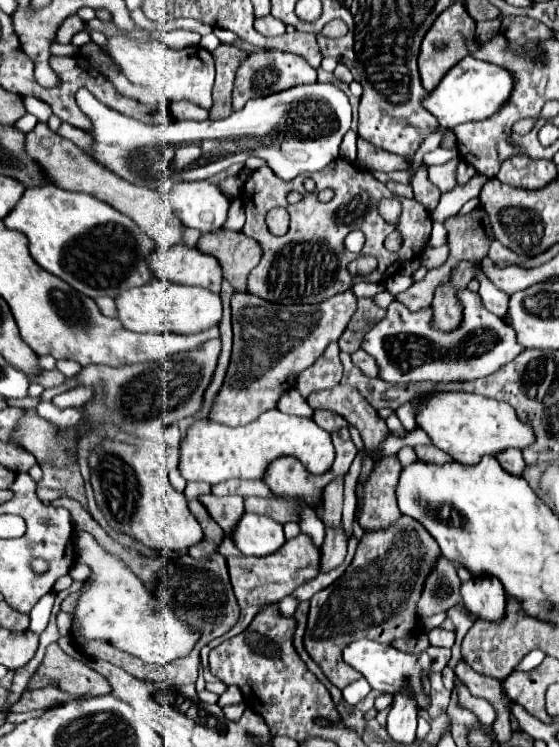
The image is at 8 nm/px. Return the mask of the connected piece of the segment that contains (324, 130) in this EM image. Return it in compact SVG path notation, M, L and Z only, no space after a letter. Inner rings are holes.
M319 82L295 86L265 98L253 98L243 110L217 122L175 120L165 126L141 124L139 120L103 106L87 90L77 92L77 104L93 122L89 132L95 140L93 158L127 182L155 190L165 188L175 180L207 180L237 162L245 162L249 156L267 160L269 168L283 180L291 180L299 174L313 174L339 156L339 144L351 128L349 98L335 84ZM191 144L197 144L199 148L209 144L209 150L187 168L177 170L173 162L177 148Z

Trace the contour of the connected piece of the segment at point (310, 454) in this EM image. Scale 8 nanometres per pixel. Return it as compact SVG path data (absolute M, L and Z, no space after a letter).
M281 410L263 412L257 420L227 428L213 420L195 422L181 442L179 472L185 480L199 480L211 486L225 480L263 480L269 464L281 456L295 456L313 476L325 474L335 460L331 434L321 430L311 418L289 416Z

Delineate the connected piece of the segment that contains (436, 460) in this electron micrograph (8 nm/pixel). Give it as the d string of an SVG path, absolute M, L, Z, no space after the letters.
M415 446L415 452L419 456L419 460L429 462L429 464L447 464L453 462L453 458L449 454L445 454L443 450L439 450L437 446Z

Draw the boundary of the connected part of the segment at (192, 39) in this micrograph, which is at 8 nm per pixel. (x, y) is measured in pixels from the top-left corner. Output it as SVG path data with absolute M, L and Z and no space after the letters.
M173 30L173 34L161 34L159 40L173 50L183 50L185 46L197 46L201 36L189 30Z

